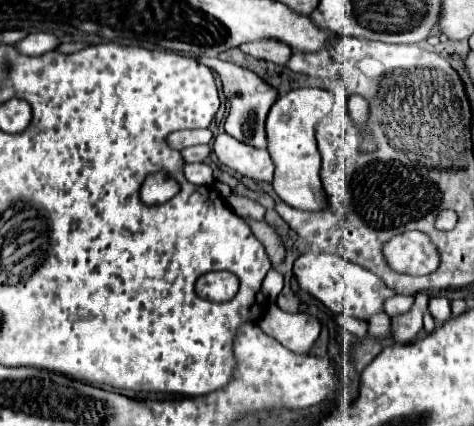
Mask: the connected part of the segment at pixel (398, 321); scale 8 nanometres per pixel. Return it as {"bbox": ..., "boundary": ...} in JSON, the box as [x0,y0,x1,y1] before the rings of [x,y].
{"bbox":[391,294,429,344],"boundary":[[[417,294],[415,296],[415,304],[411,306],[411,310],[407,314],[391,318],[391,328],[393,328],[393,340],[395,342],[407,344],[421,332],[423,314],[427,310],[427,302],[429,302],[427,294]]]}

